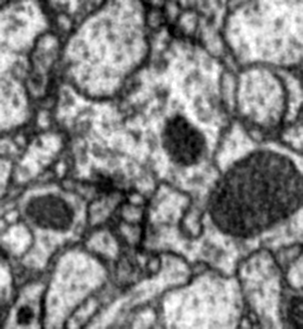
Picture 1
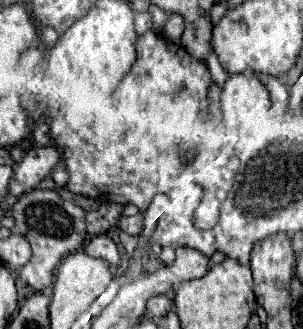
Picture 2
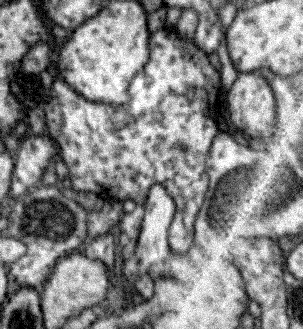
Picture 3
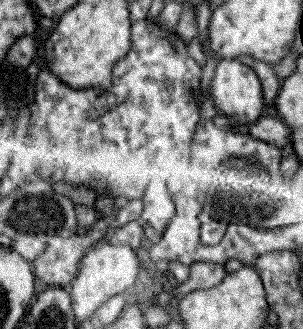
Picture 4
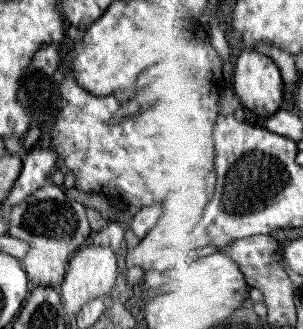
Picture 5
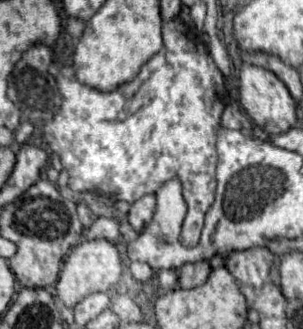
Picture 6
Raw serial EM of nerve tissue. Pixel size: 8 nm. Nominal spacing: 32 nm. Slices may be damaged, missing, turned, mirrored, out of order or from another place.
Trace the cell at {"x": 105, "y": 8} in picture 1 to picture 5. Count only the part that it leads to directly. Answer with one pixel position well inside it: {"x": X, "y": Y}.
{"x": 113, "y": 52}

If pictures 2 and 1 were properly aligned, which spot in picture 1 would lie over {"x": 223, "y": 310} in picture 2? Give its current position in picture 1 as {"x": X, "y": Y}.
{"x": 212, "y": 315}

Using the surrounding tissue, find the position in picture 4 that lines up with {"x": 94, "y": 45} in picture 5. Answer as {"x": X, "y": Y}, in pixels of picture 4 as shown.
{"x": 69, "y": 34}

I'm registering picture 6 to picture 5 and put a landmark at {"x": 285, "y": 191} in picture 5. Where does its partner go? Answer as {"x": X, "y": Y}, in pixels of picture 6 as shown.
{"x": 284, "y": 197}

